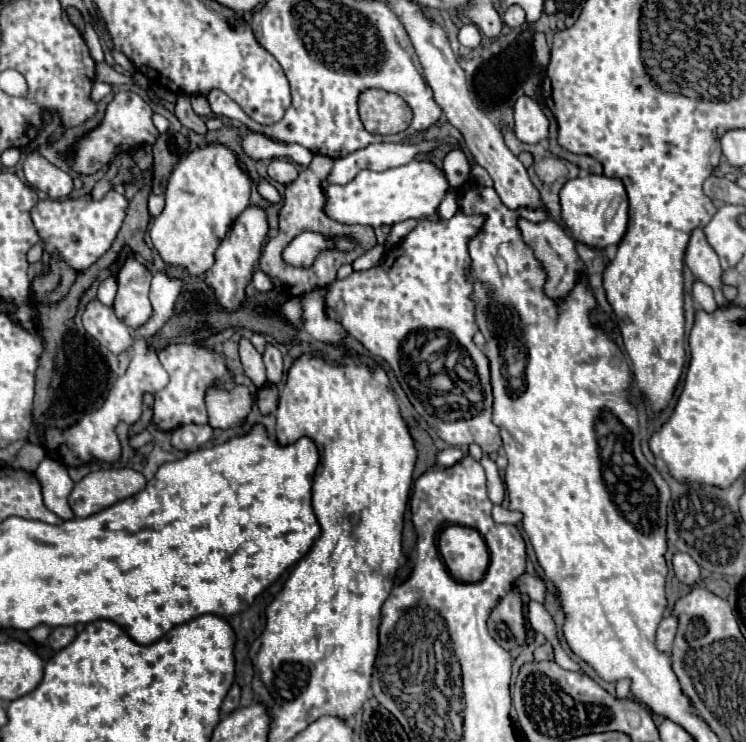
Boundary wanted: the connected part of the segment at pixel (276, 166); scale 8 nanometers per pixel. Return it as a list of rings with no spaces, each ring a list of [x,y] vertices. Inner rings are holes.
[[[274,158],[268,166],[268,176],[280,184],[290,184],[292,180],[296,180],[298,172],[296,172],[294,164],[288,162],[286,158]]]

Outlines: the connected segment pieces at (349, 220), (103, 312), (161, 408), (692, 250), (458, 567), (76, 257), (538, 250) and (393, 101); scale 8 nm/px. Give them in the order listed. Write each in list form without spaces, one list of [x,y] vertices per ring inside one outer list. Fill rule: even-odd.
[[[412,160],[404,166],[384,172],[362,170],[346,186],[328,186],[324,190],[326,214],[344,224],[368,224],[372,228],[390,226],[408,218],[422,220],[436,214],[448,190],[450,182],[446,174],[432,160]]]
[[[90,300],[88,306],[82,312],[82,324],[84,330],[98,340],[102,346],[106,346],[110,352],[120,354],[128,346],[132,346],[130,330],[118,320],[112,306],[104,306],[100,300]]]
[[[172,344],[158,352],[160,364],[166,368],[170,382],[154,398],[154,424],[163,431],[176,429],[182,424],[206,424],[208,412],[204,396],[208,388],[218,386],[224,390],[234,388],[234,374],[226,366],[226,356],[214,348],[198,344]]]
[[[702,228],[692,230],[690,242],[688,242],[688,246],[686,246],[684,262],[686,262],[686,266],[692,270],[692,274],[694,274],[696,278],[700,278],[702,282],[706,282],[708,286],[714,288],[716,302],[718,302],[720,306],[726,306],[728,300],[726,300],[726,298],[722,296],[722,292],[720,292],[722,268],[720,268],[720,262],[718,262],[716,252],[712,252],[712,246],[708,244]]]
[[[448,524],[438,534],[438,550],[450,576],[458,582],[480,582],[488,570],[488,546],[474,528]]]
[[[110,190],[102,200],[94,202],[90,196],[78,198],[78,200],[40,200],[32,208],[32,222],[40,234],[40,238],[46,242],[48,254],[60,254],[72,268],[84,270],[92,266],[112,244],[116,238],[128,210],[128,200],[116,192]]]
[[[520,220],[518,226],[522,228],[522,236],[526,240],[526,244],[530,244],[530,248],[534,250],[534,256],[544,264],[546,272],[548,272],[548,280],[546,280],[546,294],[552,298],[560,298],[564,296],[568,290],[572,290],[572,286],[578,280],[578,272],[584,270],[584,262],[580,262],[576,258],[576,250],[572,244],[572,238],[564,234],[564,230],[554,222],[554,220],[546,220],[540,224],[532,224],[528,220]]]
[[[368,88],[358,98],[360,120],[372,134],[398,134],[412,122],[412,108],[394,92]]]

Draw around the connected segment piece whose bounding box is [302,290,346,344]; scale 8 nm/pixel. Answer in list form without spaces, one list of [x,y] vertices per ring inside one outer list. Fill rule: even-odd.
[[[312,290],[308,292],[306,296],[302,296],[302,306],[304,306],[304,330],[316,338],[316,340],[322,340],[322,342],[338,342],[344,338],[344,328],[326,318],[324,314],[324,298],[320,296],[318,290]]]

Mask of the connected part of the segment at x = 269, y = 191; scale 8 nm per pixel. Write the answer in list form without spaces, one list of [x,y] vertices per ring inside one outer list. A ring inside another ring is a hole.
[[[260,180],[260,184],[258,184],[258,192],[260,192],[260,196],[262,196],[264,200],[268,200],[268,202],[280,202],[280,194],[278,194],[278,190],[276,190],[270,182],[266,182],[266,180]]]

